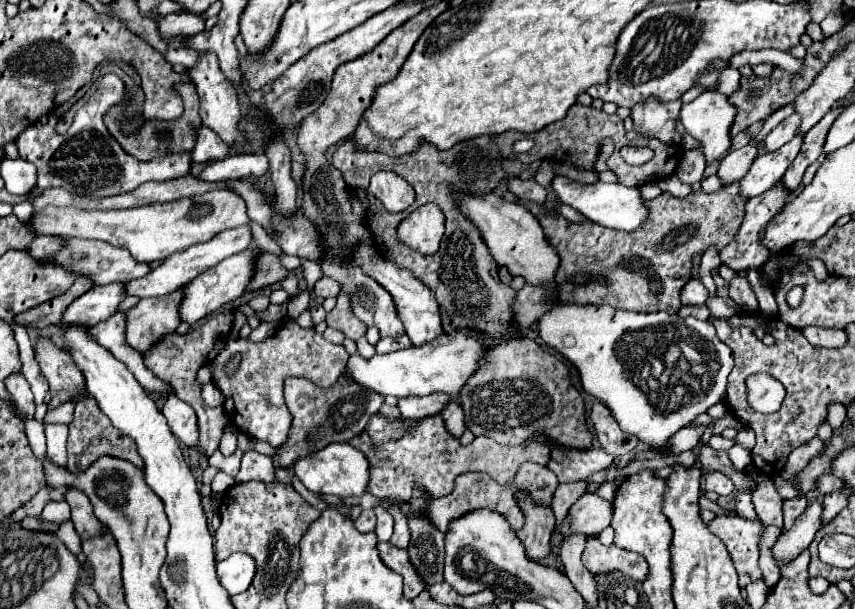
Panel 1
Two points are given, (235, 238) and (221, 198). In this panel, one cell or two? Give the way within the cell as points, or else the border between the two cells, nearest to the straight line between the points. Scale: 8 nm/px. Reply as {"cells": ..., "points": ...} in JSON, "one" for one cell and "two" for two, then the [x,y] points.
{"cells":"two","points":[[182,251],[189,249],[192,245],[210,241],[212,237],[224,232],[226,229],[233,229],[242,225],[250,225],[253,234],[253,245]]}

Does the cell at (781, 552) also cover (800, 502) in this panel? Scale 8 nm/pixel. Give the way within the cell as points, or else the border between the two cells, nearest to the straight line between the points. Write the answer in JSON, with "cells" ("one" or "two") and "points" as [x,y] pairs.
{"cells":"two","points":[[781,532],[789,531],[792,528],[792,525],[796,522],[796,519],[799,519],[802,516],[802,513],[804,513],[809,504]]}

